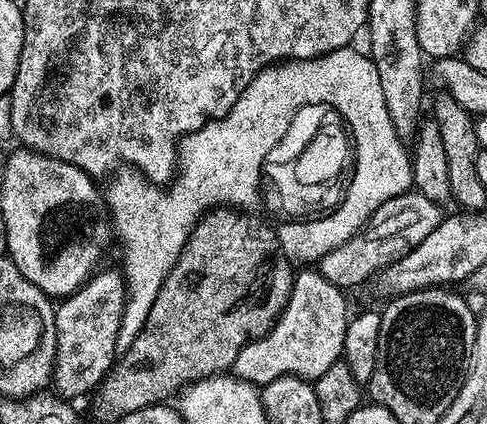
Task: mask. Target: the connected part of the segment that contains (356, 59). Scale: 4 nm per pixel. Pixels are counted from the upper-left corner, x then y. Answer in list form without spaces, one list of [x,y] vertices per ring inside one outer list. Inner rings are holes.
[[[347,47],[344,49],[337,49],[331,53],[325,53],[319,57],[313,57],[307,61],[283,61],[277,65],[270,65],[267,69],[262,69],[255,77],[252,79],[252,83],[248,83],[248,87],[240,95],[240,99],[236,99],[236,103],[227,111],[226,116],[222,117],[219,121],[209,121],[204,127],[200,127],[196,131],[192,131],[186,137],[183,137],[181,141],[178,142],[178,163],[176,166],[176,176],[172,182],[172,187],[163,187],[161,184],[149,181],[148,178],[142,176],[137,169],[133,167],[122,167],[117,170],[109,178],[110,186],[105,186],[104,189],[104,200],[110,210],[110,220],[112,222],[112,233],[116,238],[116,245],[122,248],[122,265],[120,264],[121,272],[124,274],[126,279],[126,291],[127,299],[126,306],[124,307],[124,315],[122,316],[122,322],[120,323],[120,335],[116,339],[116,347],[118,348],[119,354],[124,354],[132,347],[132,343],[136,340],[136,335],[140,335],[140,331],[144,327],[144,319],[148,319],[148,311],[152,311],[152,303],[156,303],[156,295],[160,295],[160,287],[164,287],[164,279],[168,279],[168,275],[172,271],[174,264],[180,259],[180,255],[184,251],[184,247],[188,243],[190,238],[190,232],[197,227],[199,221],[202,220],[204,214],[207,211],[213,211],[219,207],[233,207],[235,209],[240,209],[243,211],[253,210],[254,204],[258,201],[258,195],[260,196],[260,179],[262,178],[262,165],[260,164],[260,151],[268,151],[270,145],[270,131],[272,129],[278,129],[282,127],[284,123],[288,123],[288,117],[294,117],[302,109],[296,107],[296,111],[290,113],[290,99],[298,99],[298,101],[292,101],[294,103],[300,103],[300,99],[314,99],[314,103],[327,102],[332,103],[332,107],[336,109],[345,124],[347,129],[350,129],[351,135],[354,139],[354,145],[357,148],[359,154],[359,164],[358,164],[358,177],[355,178],[355,185],[353,189],[350,189],[351,193],[347,196],[346,206],[342,206],[338,213],[334,213],[334,217],[330,217],[328,221],[318,222],[316,225],[305,225],[291,224],[287,220],[281,222],[281,226],[277,226],[276,232],[278,234],[278,241],[282,245],[282,250],[284,255],[290,260],[291,263],[310,263],[313,259],[321,258],[323,253],[332,251],[335,245],[341,245],[343,241],[352,239],[355,235],[363,232],[367,228],[368,222],[379,212],[378,209],[381,205],[386,205],[389,203],[397,202],[398,198],[402,197],[405,193],[411,192],[414,176],[412,175],[412,167],[410,166],[411,156],[408,154],[408,149],[404,146],[403,138],[399,137],[396,127],[392,123],[392,115],[388,115],[388,103],[384,103],[384,91],[380,87],[380,71],[376,71],[376,63],[365,53],[357,53],[354,47]]]

